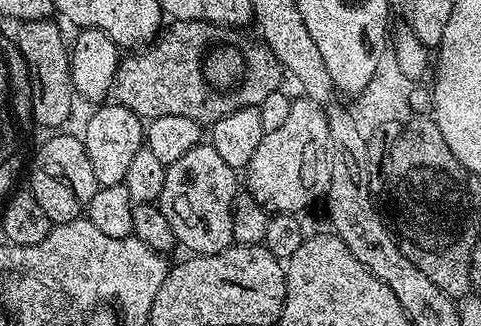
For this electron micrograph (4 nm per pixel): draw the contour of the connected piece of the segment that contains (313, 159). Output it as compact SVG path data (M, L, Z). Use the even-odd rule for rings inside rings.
M304 95L297 99L291 100L290 110L288 111L288 119L276 131L265 133L260 139L260 147L256 147L256 155L252 155L252 159L247 163L244 170L245 188L254 196L256 203L260 203L266 208L267 213L273 215L275 213L293 213L301 214L301 209L306 209L314 200L321 198L326 192L328 183L330 182L330 136L328 135L328 119L326 118L326 110L321 109L316 103L312 103Z

